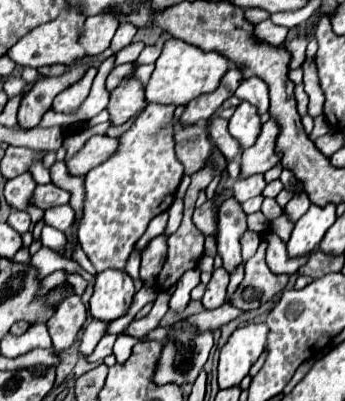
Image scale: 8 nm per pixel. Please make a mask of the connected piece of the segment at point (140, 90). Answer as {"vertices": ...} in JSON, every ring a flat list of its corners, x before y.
{"vertices":[[134,63,134,69,120,81,120,85,116,89,110,91,110,101,106,105,106,111,110,113,110,123,114,127,120,127,124,125,126,121,130,121,132,117,136,117,146,101,144,101,144,87,142,83,134,77,134,71,136,71,136,63]]}

